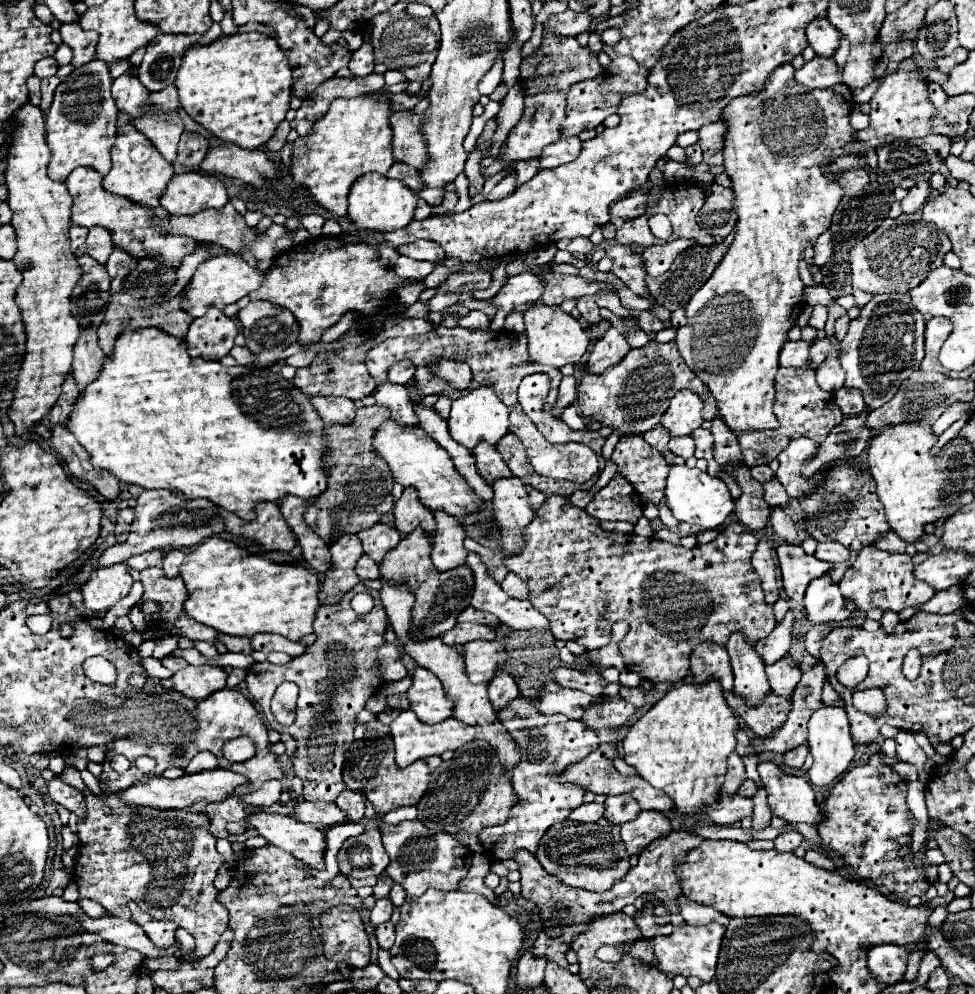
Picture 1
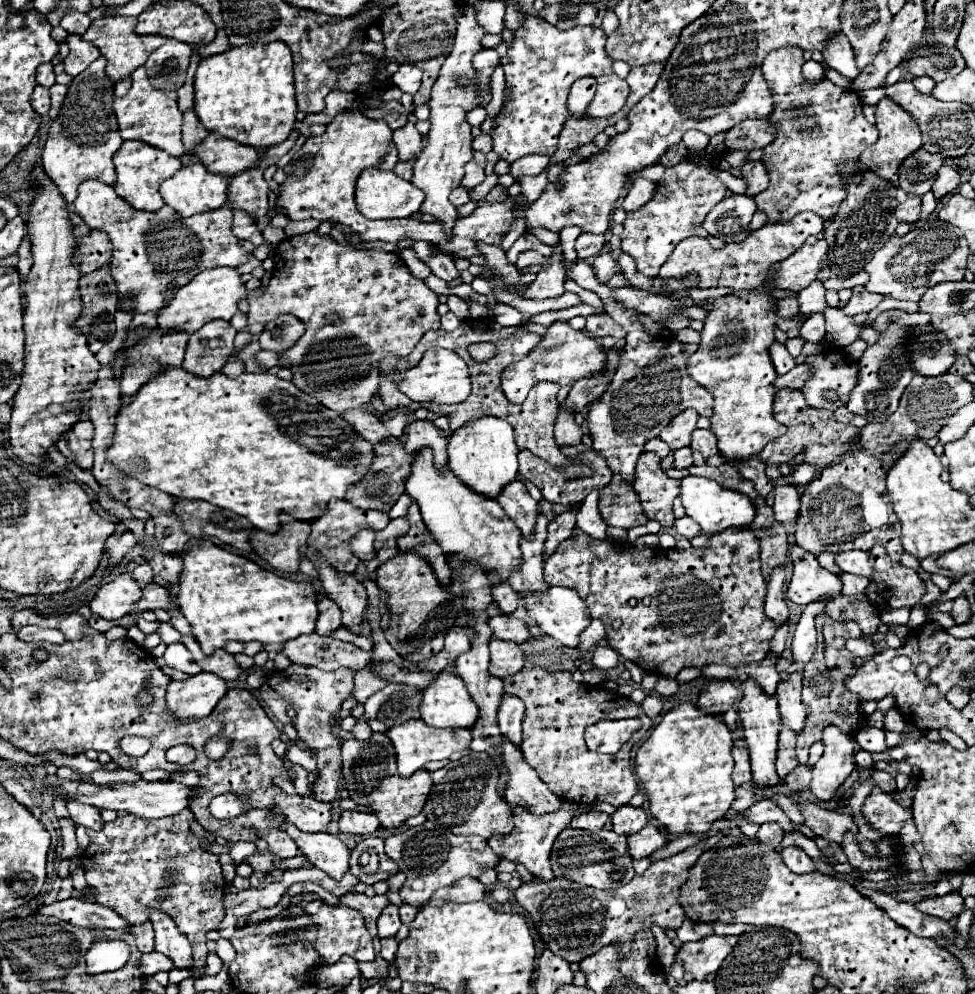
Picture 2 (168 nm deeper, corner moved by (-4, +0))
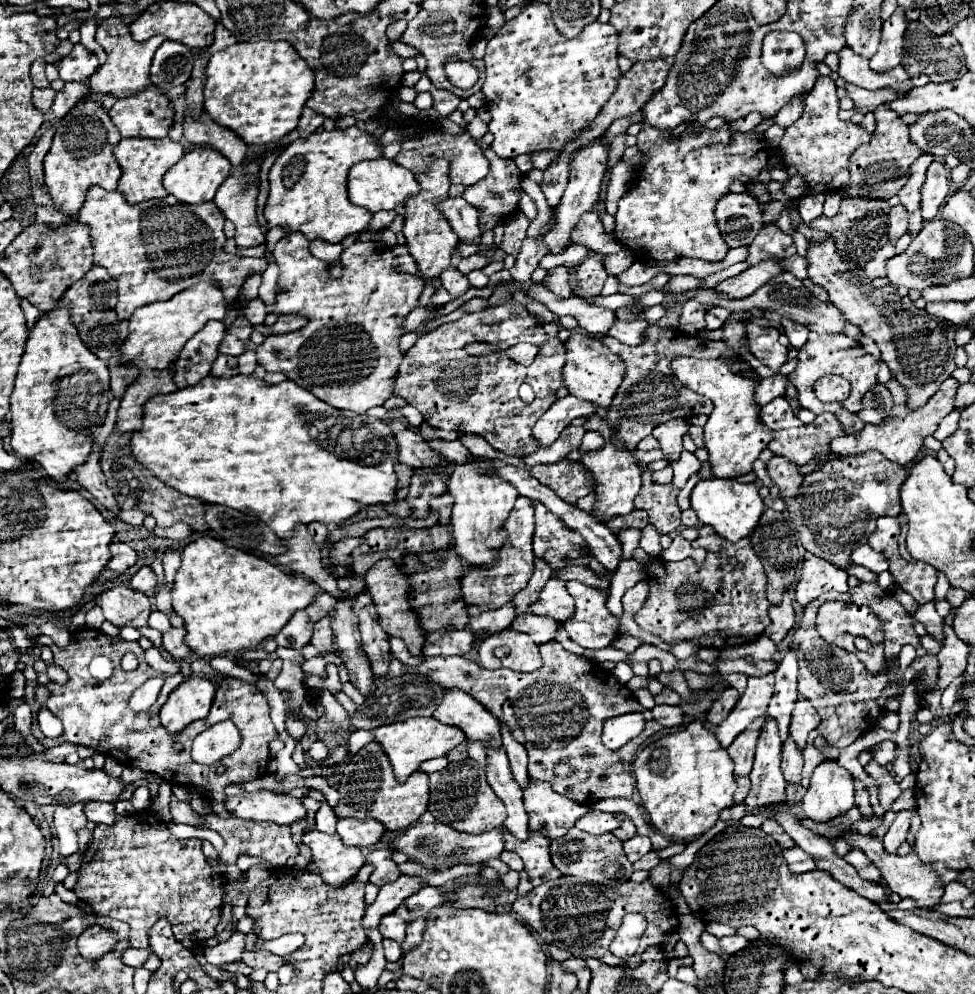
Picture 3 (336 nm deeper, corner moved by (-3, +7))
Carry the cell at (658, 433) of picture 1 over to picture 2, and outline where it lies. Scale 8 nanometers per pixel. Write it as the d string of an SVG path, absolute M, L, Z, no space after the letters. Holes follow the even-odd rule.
M658 437L658 439L652 439L652 441L648 441L646 443L646 447L644 447L644 451L652 451L652 453L656 453L660 459L662 457L666 457L668 453L670 453L670 449L666 447L666 443Z

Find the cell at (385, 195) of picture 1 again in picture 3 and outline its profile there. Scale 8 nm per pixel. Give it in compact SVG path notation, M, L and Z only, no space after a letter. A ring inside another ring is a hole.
M375 158L375 160L363 160L355 164L349 170L349 200L355 206L363 206L369 212L379 212L379 210L393 210L397 204L403 204L407 196L415 196L419 192L419 184L415 180L415 174L409 172L407 168L399 166L395 160L387 158Z

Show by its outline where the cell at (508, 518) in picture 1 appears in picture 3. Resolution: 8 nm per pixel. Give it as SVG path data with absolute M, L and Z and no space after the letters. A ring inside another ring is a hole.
M549 578L539 592L539 600L531 604L531 612L555 618L559 622L567 620L573 614L573 598L565 590L565 582L559 578Z

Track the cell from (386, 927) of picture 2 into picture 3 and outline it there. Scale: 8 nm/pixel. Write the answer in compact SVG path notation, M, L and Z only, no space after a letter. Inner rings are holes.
M397 912L385 914L385 916L381 918L379 932L381 932L385 938L391 938L391 940L397 940L397 942L403 942L403 940L405 940L405 920L403 920Z

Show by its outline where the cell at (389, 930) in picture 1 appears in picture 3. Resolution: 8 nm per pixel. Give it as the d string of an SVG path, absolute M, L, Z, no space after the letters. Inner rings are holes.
M383 938L383 950L385 950L385 958L387 962L397 962L401 958L401 948L397 942L389 940L389 938Z

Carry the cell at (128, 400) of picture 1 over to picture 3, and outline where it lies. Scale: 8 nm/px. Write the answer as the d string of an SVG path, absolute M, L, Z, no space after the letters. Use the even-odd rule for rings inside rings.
M237 374L231 378L207 376L203 382L191 386L191 388L181 388L173 394L155 394L145 402L143 426L141 426L141 430L135 430L131 436L131 454L135 454L135 460L139 460L139 464L143 464L159 480L163 480L163 484L167 484L187 496L199 498L207 504L223 504L223 506L235 508L239 512L251 514L255 518L263 520L279 538L289 538L289 536L293 536L293 528L299 522L309 524L313 520L319 520L325 524L331 524L331 522L341 524L343 520L357 514L361 510L361 506L395 502L397 476L393 472L393 466L397 462L397 442L395 442L389 426L379 418L359 416L351 410L341 410L341 414L333 414L333 410L335 408L331 408L323 400L315 398L311 392L307 392L305 388L297 386L291 380L285 380L279 384L267 384L265 380L259 380L255 376L245 376L245 374Z

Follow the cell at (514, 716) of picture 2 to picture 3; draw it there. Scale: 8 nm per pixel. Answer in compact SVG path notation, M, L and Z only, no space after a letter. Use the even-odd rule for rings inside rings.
M501 724L501 738L503 738L503 746L505 746L507 756L509 756L511 772L515 776L517 784L521 788L525 788L527 780L529 780L529 776L527 776L527 750L523 748L523 744L515 742L515 738L511 736L511 730L505 724Z

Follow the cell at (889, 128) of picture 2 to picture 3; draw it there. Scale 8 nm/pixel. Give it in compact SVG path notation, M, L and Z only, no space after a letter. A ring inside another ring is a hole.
M881 104L875 110L877 128L871 136L871 142L859 146L851 156L851 180L843 188L847 196L871 196L871 198L891 198L895 196L909 176L909 166L923 154L923 150L911 144L909 126L903 124L901 116L889 108L889 104Z

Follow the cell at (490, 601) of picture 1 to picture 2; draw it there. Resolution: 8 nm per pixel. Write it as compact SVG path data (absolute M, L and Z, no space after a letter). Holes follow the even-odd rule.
M550 587L546 593L531 593L525 598L525 606L528 607L528 617L534 619L544 633L554 637L556 641L560 641L566 647L578 647L582 631L592 621L584 599L580 599L580 595L576 591L566 589L566 587Z

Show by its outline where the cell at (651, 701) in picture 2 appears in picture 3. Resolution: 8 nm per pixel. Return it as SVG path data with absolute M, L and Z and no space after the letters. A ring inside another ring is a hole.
M657 704L651 710L653 718L661 724L661 726L679 726L683 724L683 712L679 706L667 706L667 704Z

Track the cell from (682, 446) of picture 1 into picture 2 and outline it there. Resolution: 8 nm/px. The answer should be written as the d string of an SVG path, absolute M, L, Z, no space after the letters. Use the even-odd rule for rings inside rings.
M684 447L680 451L674 453L674 463L672 463L674 469L688 469L692 467L692 449L690 447Z

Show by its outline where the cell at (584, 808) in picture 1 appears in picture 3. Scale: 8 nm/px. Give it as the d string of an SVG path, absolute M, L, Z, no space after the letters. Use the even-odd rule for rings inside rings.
M589 810L587 816L581 816L575 826L579 830L585 830L589 834L605 834L605 832L613 832L619 826L619 820L613 818L613 814L607 812L599 812L599 810Z

